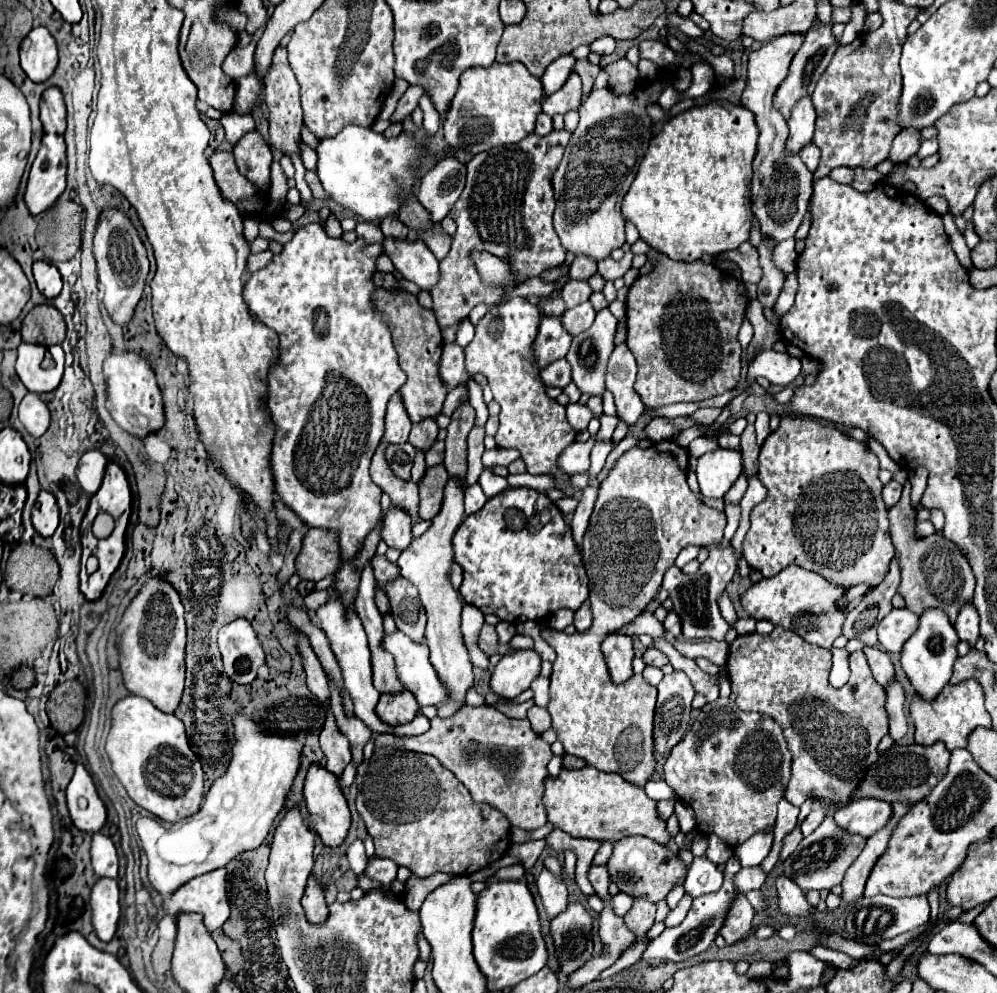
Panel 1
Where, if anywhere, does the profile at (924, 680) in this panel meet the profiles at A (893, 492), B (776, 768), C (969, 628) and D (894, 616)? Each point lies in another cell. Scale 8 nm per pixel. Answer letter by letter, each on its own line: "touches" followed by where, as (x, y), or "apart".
A: apart
B: apart
C: touches (956, 632)
D: touches (911, 635)

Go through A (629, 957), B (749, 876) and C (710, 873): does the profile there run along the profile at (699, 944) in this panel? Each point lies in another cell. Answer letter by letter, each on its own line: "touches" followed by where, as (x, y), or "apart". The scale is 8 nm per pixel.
A: touches (644, 950)
B: touches (735, 885)
C: touches (712, 892)

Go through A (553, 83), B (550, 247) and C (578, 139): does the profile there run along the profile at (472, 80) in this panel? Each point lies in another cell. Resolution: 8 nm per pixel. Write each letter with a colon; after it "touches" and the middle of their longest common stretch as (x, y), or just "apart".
A: touches (543, 86)
B: touches (504, 144)
C: apart

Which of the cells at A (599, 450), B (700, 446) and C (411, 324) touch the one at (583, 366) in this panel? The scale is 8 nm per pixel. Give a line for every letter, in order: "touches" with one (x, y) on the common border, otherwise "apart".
A: apart
B: apart
C: apart

